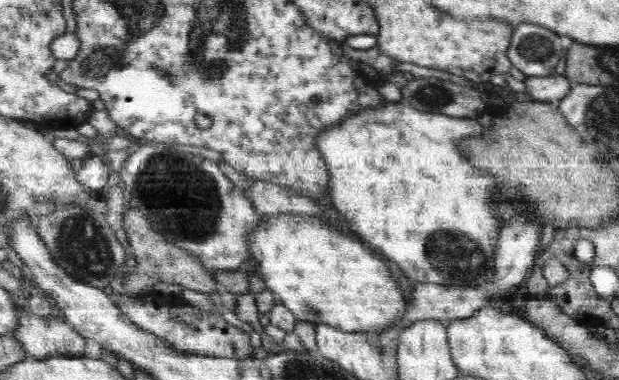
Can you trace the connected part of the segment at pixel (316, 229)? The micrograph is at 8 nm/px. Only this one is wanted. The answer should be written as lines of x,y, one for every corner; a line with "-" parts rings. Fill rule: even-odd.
290,214
264,220
264,224
250,233
250,259
244,262
243,269
252,275
258,275
279,303
284,304
293,313
298,322
309,322
312,326
325,324
345,332
378,333
389,330
402,321
406,299
400,293
400,287
392,281
388,265
382,257
376,257
360,241
350,239
348,235
330,229
326,223
314,218
294,218

